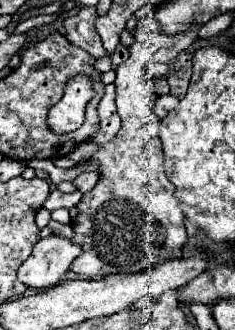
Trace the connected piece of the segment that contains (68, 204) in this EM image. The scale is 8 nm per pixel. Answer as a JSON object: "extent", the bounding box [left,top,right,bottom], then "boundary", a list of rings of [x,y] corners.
{"extent":[44,190,82,212],"boundary":[[[52,190],[46,204],[44,204],[44,208],[50,210],[50,212],[58,208],[72,208],[72,206],[80,204],[80,198],[82,198],[82,194],[78,190],[74,194],[62,194],[58,190]]]}

